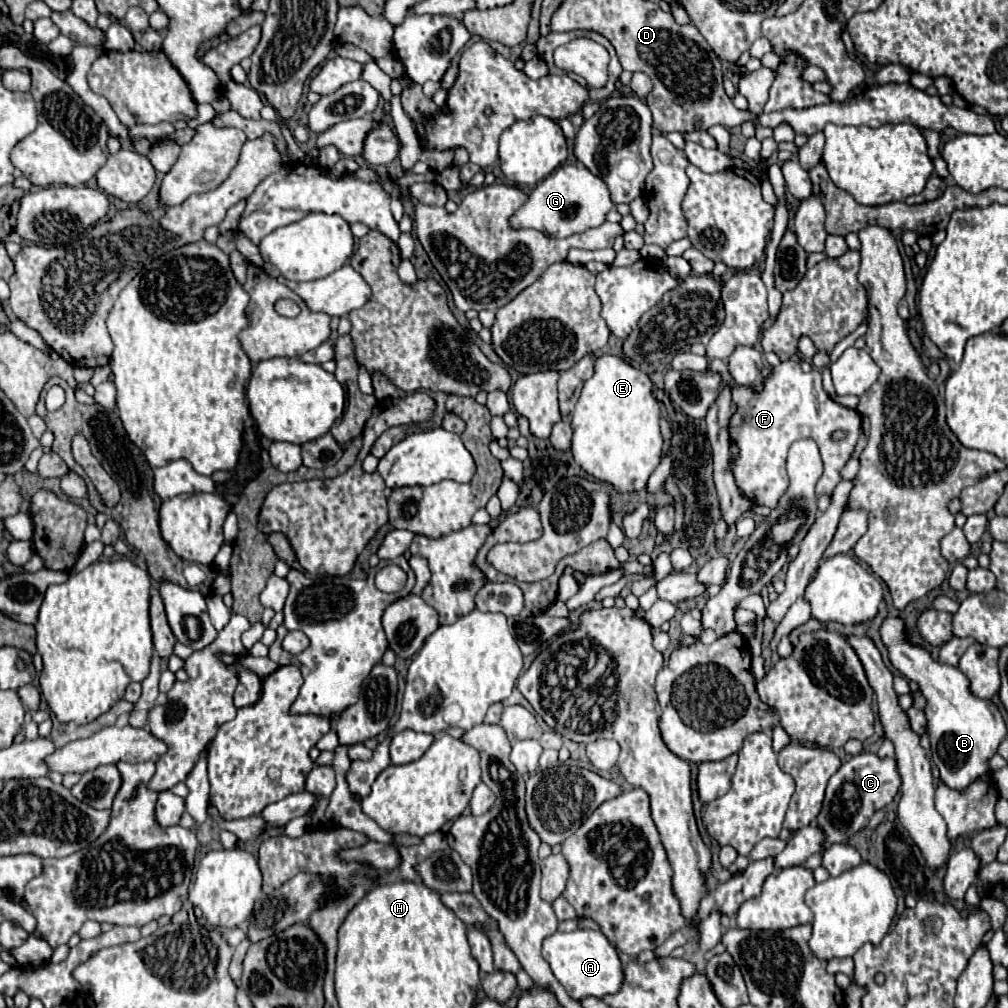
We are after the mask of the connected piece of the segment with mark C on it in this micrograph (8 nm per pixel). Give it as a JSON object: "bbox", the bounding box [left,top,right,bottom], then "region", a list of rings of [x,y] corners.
{"bbox":[819,752,901,844],"region":[[[861,752],[851,756],[837,774],[831,776],[825,792],[823,810],[819,814],[819,826],[823,828],[827,844],[845,844],[855,832],[867,826],[867,820],[881,808],[885,808],[897,796],[901,788],[901,776],[895,758],[879,758],[877,754]]]}

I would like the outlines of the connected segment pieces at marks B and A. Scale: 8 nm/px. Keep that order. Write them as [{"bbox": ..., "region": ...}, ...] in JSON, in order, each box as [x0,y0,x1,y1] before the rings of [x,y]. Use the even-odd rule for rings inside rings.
[{"bbox":[881,618,1007,790],"region":[[[885,618],[881,640],[887,646],[893,668],[915,682],[925,696],[927,734],[931,742],[931,764],[939,770],[939,780],[951,790],[967,790],[979,778],[991,774],[989,760],[997,754],[1001,740],[1007,736],[1005,720],[991,700],[979,700],[969,690],[967,676],[949,664],[939,664],[929,650],[909,644],[903,618]]]},{"bbox":[543,928,625,1002],"region":[[[579,928],[573,932],[555,932],[543,942],[543,958],[549,962],[555,978],[563,984],[567,994],[579,1002],[587,996],[601,1000],[607,994],[617,994],[625,980],[619,954],[601,930]]]}]

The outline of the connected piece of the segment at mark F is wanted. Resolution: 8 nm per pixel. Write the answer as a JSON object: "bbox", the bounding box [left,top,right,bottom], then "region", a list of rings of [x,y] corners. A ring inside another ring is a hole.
{"bbox":[729,360,861,508],"region":[[[785,360],[771,368],[761,390],[755,390],[753,386],[733,386],[731,396],[737,410],[729,420],[729,438],[739,448],[733,474],[739,490],[753,504],[769,508],[777,506],[777,500],[787,490],[787,452],[791,444],[801,438],[813,438],[821,448],[825,470],[817,482],[817,496],[831,494],[835,490],[841,482],[841,470],[851,458],[861,436],[861,416],[857,410],[845,408],[827,396],[821,386],[821,372],[811,370],[805,374],[799,362]],[[837,430],[843,430],[845,438],[833,438]]]}

